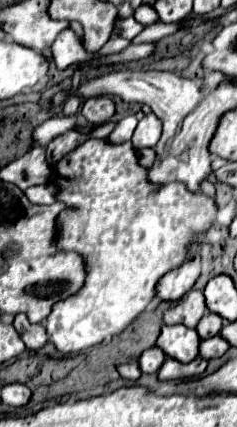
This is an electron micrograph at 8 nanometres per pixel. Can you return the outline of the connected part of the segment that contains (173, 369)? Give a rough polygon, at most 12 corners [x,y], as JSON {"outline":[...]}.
{"outline":[[203,357],[191,363],[167,359],[161,365],[157,377],[189,379],[201,375],[207,367]]}

